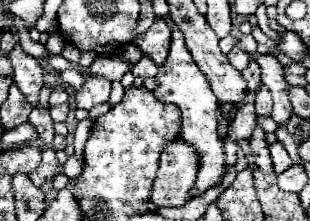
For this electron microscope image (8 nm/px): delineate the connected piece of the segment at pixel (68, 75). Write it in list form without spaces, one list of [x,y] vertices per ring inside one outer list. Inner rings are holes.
[[[70,69],[60,71],[60,75],[64,82],[70,83],[70,87],[72,87],[75,91],[78,91],[82,87],[85,80],[80,73]]]

